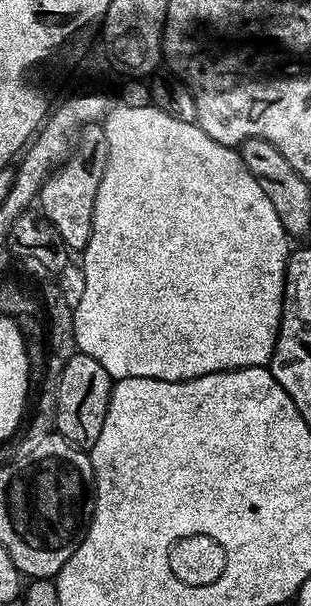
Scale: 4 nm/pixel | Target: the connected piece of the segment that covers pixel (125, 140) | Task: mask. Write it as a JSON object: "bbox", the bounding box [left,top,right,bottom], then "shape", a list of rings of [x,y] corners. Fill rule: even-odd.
{"bbox":[73,104,292,382],"shape":[[[121,104],[115,105],[104,119],[104,129],[108,140],[108,164],[104,168],[104,180],[100,180],[100,192],[96,196],[92,236],[88,240],[85,250],[81,251],[80,254],[80,258],[82,258],[82,295],[79,296],[78,302],[76,301],[76,305],[73,307],[75,338],[79,351],[92,356],[114,380],[119,378],[155,378],[156,380],[168,380],[169,382],[186,382],[189,378],[199,378],[205,374],[215,374],[221,370],[266,366],[274,354],[274,345],[278,339],[278,325],[282,319],[282,297],[286,287],[286,260],[292,253],[292,242],[286,233],[284,224],[280,224],[280,216],[276,216],[276,208],[272,208],[268,196],[264,196],[260,184],[256,184],[252,172],[248,172],[248,168],[242,163],[239,151],[233,146],[225,146],[219,142],[214,142],[212,136],[204,133],[194,122],[176,120],[172,116],[168,116],[168,112],[156,108],[153,104],[144,108],[128,108]]]}

